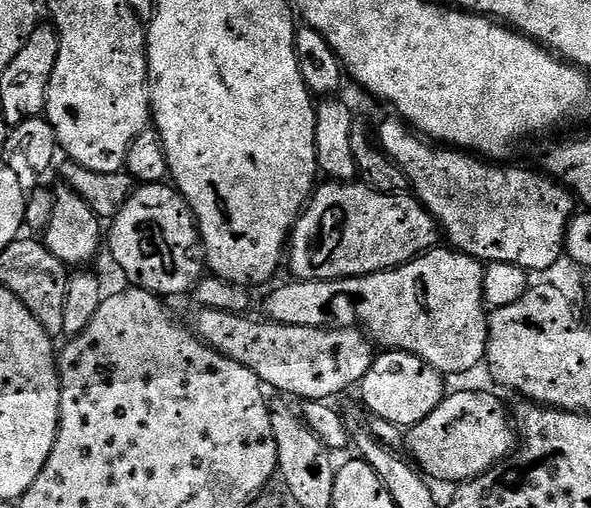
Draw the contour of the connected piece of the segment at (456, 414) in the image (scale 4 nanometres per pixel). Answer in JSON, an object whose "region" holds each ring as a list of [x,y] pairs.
{"region":[[[474,389],[453,393],[442,398],[432,415],[409,426],[404,437],[404,449],[413,464],[435,482],[470,481],[487,473],[498,462],[505,461],[516,449],[512,417],[508,409],[506,413],[500,398],[490,393],[477,393]]]}

